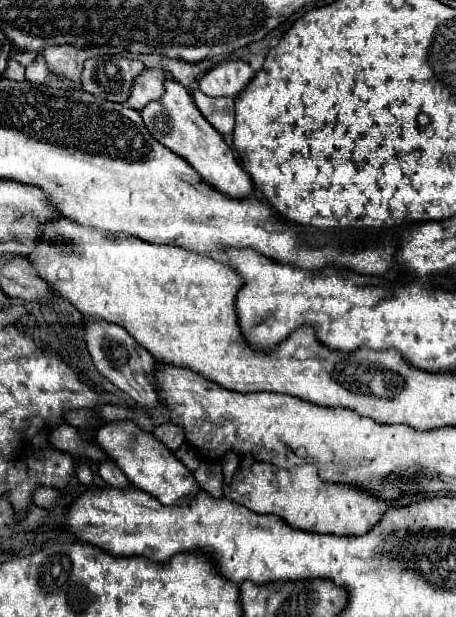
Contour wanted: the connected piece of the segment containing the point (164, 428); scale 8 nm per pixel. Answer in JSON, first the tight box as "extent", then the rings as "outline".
{"extent":[153,423,185,451],"outline":[[[161,423],[159,427],[155,427],[153,435],[163,441],[171,451],[175,451],[183,441],[185,441],[185,435],[183,435],[183,429],[175,423]]]}

